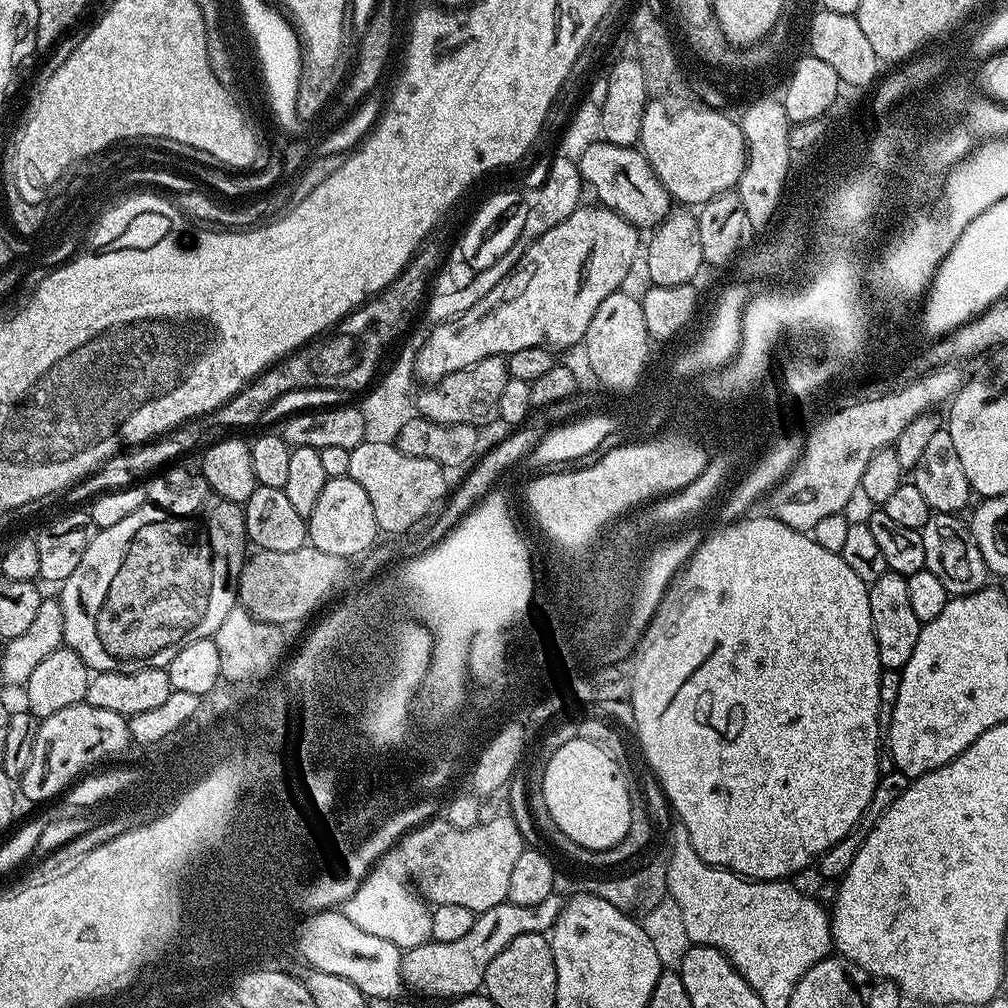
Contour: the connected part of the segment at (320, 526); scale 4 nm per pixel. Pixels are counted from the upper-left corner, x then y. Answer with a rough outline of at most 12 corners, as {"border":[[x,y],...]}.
{"border":[[348,475],[322,486],[308,544],[360,558],[377,543],[374,506]]}

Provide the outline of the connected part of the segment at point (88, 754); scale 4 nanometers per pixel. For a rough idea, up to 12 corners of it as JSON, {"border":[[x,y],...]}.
{"border":[[122,714],[40,720],[19,795],[52,800],[129,744]]}

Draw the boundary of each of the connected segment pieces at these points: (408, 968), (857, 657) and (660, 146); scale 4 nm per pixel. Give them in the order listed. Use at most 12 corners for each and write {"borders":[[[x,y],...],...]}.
{"borders":[[[564,900],[507,902],[455,942],[403,953],[404,982],[428,996],[479,993],[518,938],[551,933]],[[771,514],[653,614],[698,858],[802,871],[882,775],[869,585]],[[646,106],[638,147],[669,197],[703,206],[740,183],[739,123]]]}

